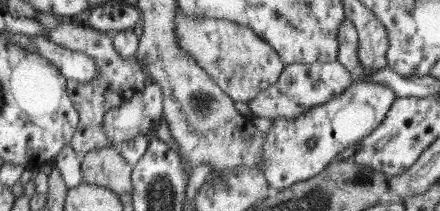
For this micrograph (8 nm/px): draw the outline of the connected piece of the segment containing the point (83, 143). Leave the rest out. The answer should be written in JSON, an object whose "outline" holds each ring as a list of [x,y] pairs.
{"outline":[[[61,20],[54,28],[44,26],[46,38],[61,47],[72,51],[84,52],[96,61],[100,74],[92,82],[67,81],[67,90],[70,92],[71,101],[79,111],[79,126],[70,143],[73,151],[84,157],[90,150],[112,146],[112,142],[104,132],[104,115],[110,109],[120,107],[134,93],[142,92],[142,89],[151,82],[149,75],[140,68],[140,61],[136,57],[123,57],[114,49],[112,36],[108,38],[106,31],[92,29],[74,23],[72,20]]]}

